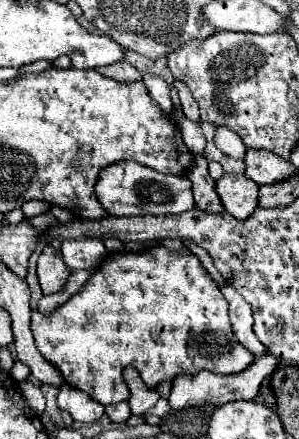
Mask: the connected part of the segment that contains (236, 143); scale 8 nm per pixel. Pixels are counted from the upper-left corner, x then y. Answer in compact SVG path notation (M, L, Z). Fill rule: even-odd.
M217 128L217 136L215 136L215 144L231 158L237 158L237 160L243 160L245 158L245 152L247 152L247 146L243 144L243 140L233 134L231 130L225 130L225 128Z

